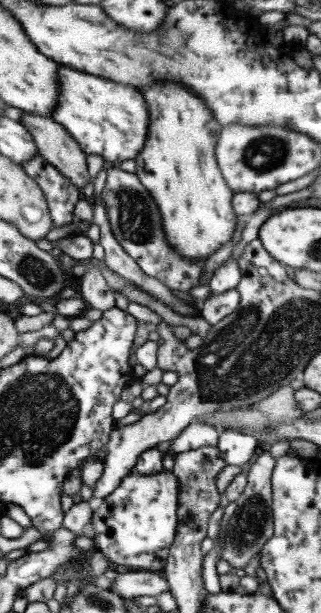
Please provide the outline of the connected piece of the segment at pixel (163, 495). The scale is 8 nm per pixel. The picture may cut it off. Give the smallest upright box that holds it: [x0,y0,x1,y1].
[91,471,179,573]

